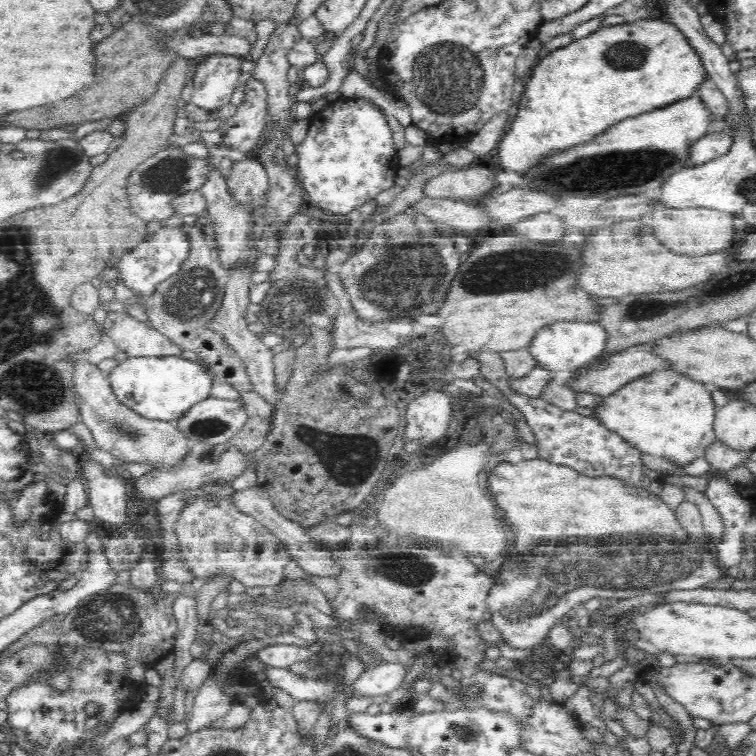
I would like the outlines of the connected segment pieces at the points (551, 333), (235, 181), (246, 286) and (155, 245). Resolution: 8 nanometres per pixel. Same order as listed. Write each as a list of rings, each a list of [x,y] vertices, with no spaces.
[[[562,321],[540,330],[528,348],[538,364],[546,368],[576,371],[603,353],[607,338],[608,331],[599,322]]]
[[[256,157],[242,159],[233,164],[226,178],[230,191],[238,201],[248,203],[267,193],[270,177],[264,163]]]
[[[251,270],[229,271],[228,282],[226,283],[225,295],[222,306],[214,320],[210,322],[210,327],[217,332],[222,332],[230,346],[238,353],[245,366],[252,390],[266,403],[268,407],[276,406],[278,390],[275,386],[274,365],[272,364],[273,353],[261,341],[261,337],[250,331],[250,322],[246,319],[246,312],[250,306],[250,276]]]
[[[159,230],[148,235],[148,238],[133,248],[117,263],[120,280],[130,289],[140,293],[149,293],[165,278],[172,276],[180,268],[180,264],[188,254],[188,237],[180,230]]]

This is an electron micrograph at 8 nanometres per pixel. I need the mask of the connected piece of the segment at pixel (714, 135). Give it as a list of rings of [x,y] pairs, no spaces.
[[[710,131],[704,138],[700,138],[695,146],[692,146],[693,165],[706,164],[719,156],[728,154],[735,137],[730,131]]]

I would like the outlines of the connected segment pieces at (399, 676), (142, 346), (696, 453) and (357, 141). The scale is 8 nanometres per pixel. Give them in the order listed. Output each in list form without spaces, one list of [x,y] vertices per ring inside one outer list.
[[[385,661],[363,672],[354,687],[364,696],[384,696],[404,684],[408,676],[406,664]]]
[[[108,311],[103,326],[114,346],[128,356],[176,355],[180,352],[180,346],[168,336],[126,311]]]
[[[672,371],[656,372],[636,379],[612,396],[604,397],[594,415],[608,428],[626,438],[640,453],[652,454],[684,467],[698,458],[705,458],[710,446],[718,441],[715,419],[718,410],[710,387],[688,375]]]
[[[338,98],[336,101],[329,102],[324,109],[320,112],[313,112],[308,116],[310,120],[310,126],[307,130],[306,136],[300,144],[295,146],[295,153],[293,159],[295,160],[295,177],[297,182],[301,186],[301,189],[304,192],[306,203],[312,206],[316,206],[323,211],[334,213],[334,214],[349,214],[357,206],[368,202],[370,198],[374,198],[377,194],[380,194],[383,190],[386,190],[394,185],[394,179],[396,178],[396,171],[400,168],[397,162],[397,150],[394,147],[392,141],[392,133],[390,127],[385,119],[385,115],[378,109],[378,107],[373,106],[364,99],[359,98]]]

